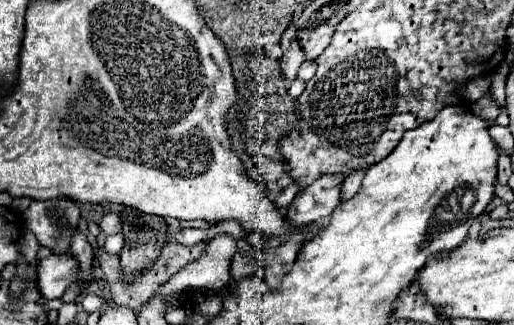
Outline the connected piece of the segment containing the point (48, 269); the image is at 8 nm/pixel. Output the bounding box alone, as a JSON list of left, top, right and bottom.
[36,254,78,300]

